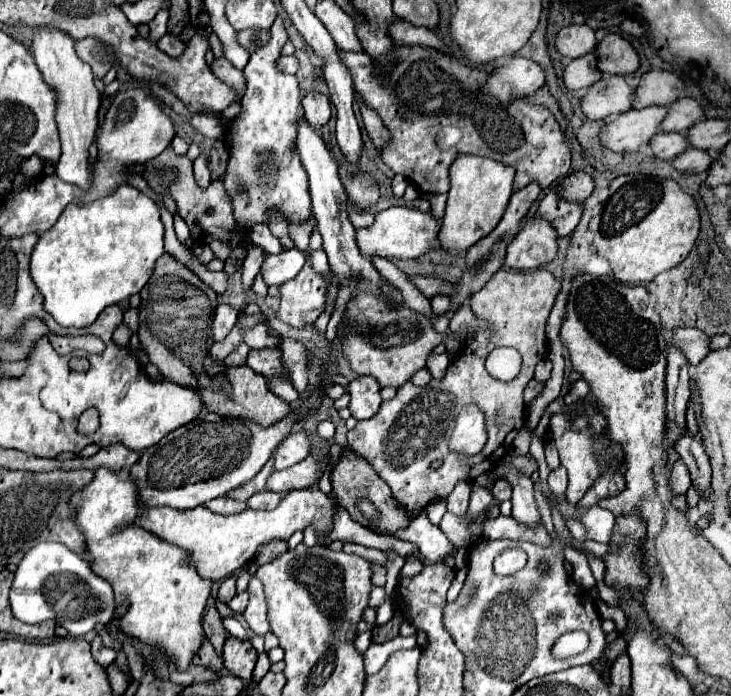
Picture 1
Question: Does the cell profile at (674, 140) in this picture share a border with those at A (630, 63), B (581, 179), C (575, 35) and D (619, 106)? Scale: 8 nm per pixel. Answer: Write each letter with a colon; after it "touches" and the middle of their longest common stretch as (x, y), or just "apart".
A: apart
B: apart
C: apart
D: apart

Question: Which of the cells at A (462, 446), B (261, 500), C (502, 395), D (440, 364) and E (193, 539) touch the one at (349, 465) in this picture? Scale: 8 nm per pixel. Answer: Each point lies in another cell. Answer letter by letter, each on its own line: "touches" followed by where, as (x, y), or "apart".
A: apart
B: apart
C: touches (382, 479)
D: apart
E: touches (336, 499)

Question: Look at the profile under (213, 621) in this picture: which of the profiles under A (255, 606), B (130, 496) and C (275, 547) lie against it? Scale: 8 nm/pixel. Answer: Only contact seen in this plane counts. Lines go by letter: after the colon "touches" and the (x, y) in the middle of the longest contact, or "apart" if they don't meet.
A: apart
B: touches (201, 619)
C: apart

